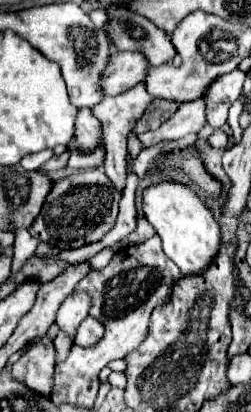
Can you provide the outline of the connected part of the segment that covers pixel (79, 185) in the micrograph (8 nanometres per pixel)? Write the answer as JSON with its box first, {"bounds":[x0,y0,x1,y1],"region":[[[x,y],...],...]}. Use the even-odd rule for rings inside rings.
{"bounds":[28,170,120,248],"region":[[[86,170],[64,176],[52,182],[52,190],[44,200],[42,212],[34,220],[34,226],[28,228],[28,232],[42,242],[52,240],[60,248],[80,248],[84,244],[98,242],[114,228],[120,198],[120,188],[110,182],[102,170]]]}

